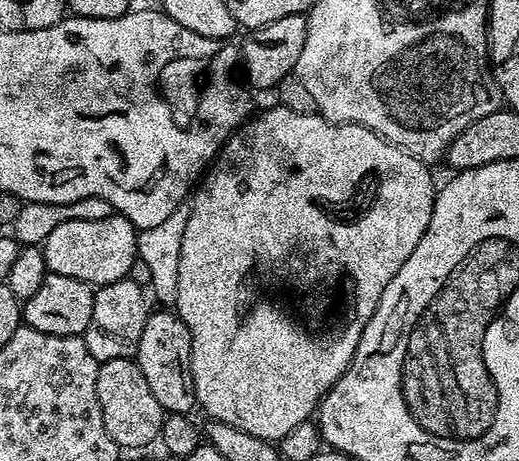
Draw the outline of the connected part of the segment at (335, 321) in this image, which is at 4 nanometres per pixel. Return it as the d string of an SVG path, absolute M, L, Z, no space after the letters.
M280 105L272 106L267 108L266 111L259 112L258 115L256 112L252 118L242 123L230 135L228 141L221 147L221 152L218 153L216 159L213 160L211 166L206 170L203 178L200 180L199 186L192 192L191 202L188 204L187 214L185 216L183 241L179 249L175 314L183 321L183 325L187 325L189 336L191 337L191 377L193 378L195 393L197 394L197 407L200 410L205 410L207 413L206 416L209 419L218 419L227 425L235 425L235 429L243 429L243 433L251 433L251 437L278 441L287 436L287 433L291 432L291 429L294 429L301 422L307 422L311 419L311 416L317 410L317 406L321 403L321 398L337 384L339 377L343 377L347 365L351 365L351 361L355 357L355 349L359 345L359 337L363 337L363 329L367 325L367 321L371 321L371 317L383 297L383 289L387 289L387 285L391 285L391 277L395 277L395 273L399 273L399 269L403 269L403 261L407 261L407 257L411 257L411 252L415 250L415 245L419 245L423 233L427 233L427 225L431 225L435 183L433 187L433 175L429 172L432 171L430 164L423 162L422 159L416 159L410 151L396 147L394 143L388 143L382 135L376 135L371 129L367 129L363 125L355 125L354 123L329 123L324 117L316 113L311 115L291 113L291 109L287 109L286 107Z

